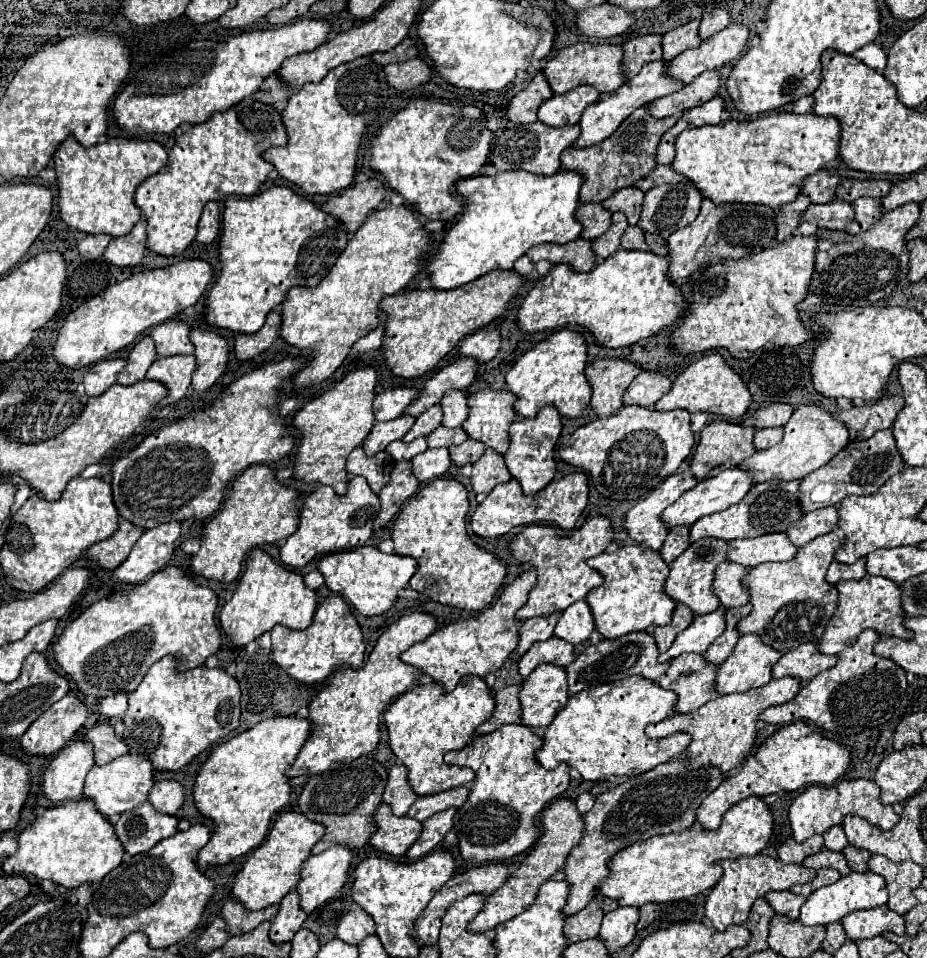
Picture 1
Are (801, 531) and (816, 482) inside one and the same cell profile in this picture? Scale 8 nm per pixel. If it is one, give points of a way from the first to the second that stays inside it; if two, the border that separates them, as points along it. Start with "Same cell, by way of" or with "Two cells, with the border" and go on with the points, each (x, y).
Two cells, with the border (805, 513), (826, 506), (837, 505)

